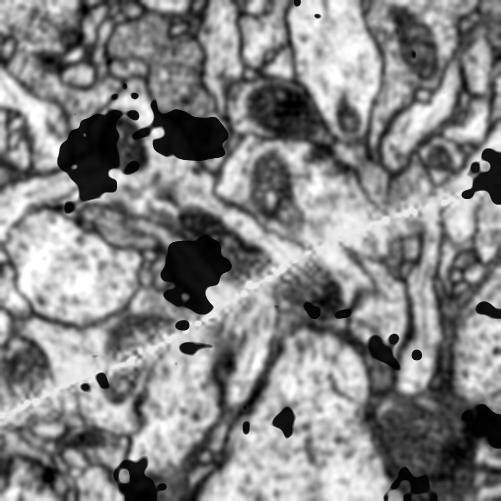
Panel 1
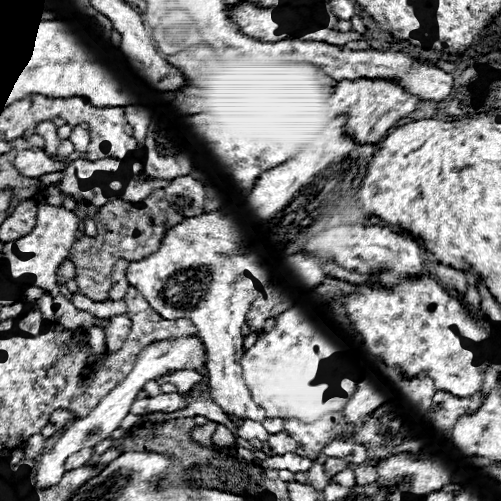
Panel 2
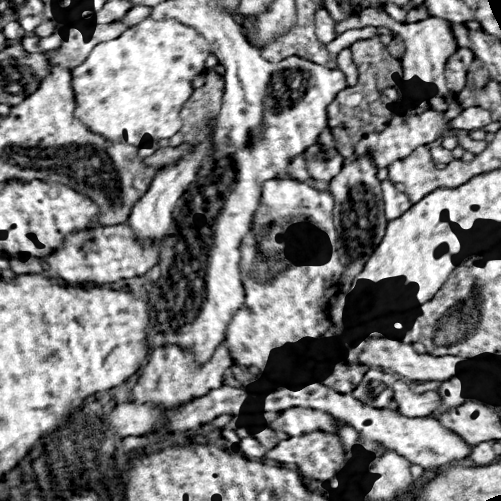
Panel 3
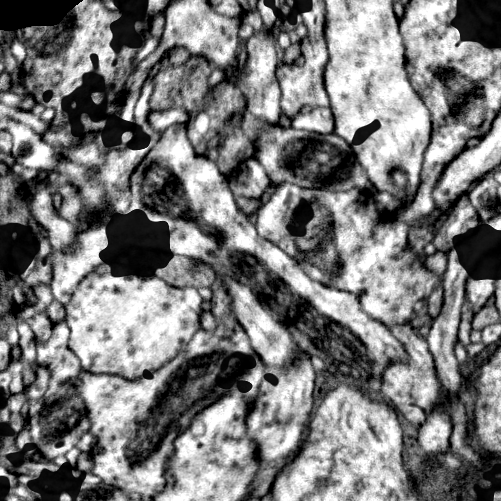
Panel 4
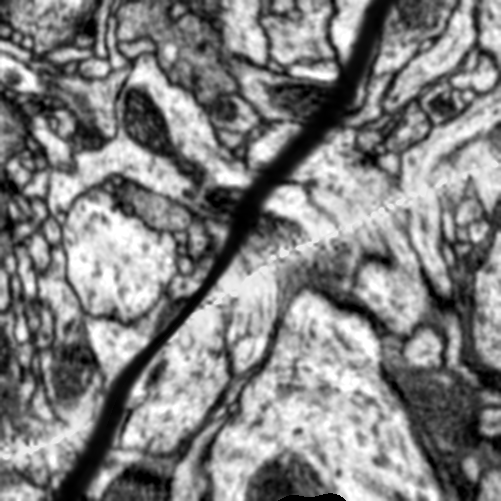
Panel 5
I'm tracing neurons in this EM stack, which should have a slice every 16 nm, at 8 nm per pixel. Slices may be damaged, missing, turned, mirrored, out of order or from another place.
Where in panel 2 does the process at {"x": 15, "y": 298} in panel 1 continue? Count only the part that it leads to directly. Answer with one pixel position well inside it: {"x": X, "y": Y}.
{"x": 311, "y": 439}

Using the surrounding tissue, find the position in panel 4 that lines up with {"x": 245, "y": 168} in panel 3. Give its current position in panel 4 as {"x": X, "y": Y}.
{"x": 243, "y": 245}

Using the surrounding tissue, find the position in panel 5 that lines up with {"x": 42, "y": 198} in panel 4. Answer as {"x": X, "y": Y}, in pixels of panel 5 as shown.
{"x": 38, "y": 120}

